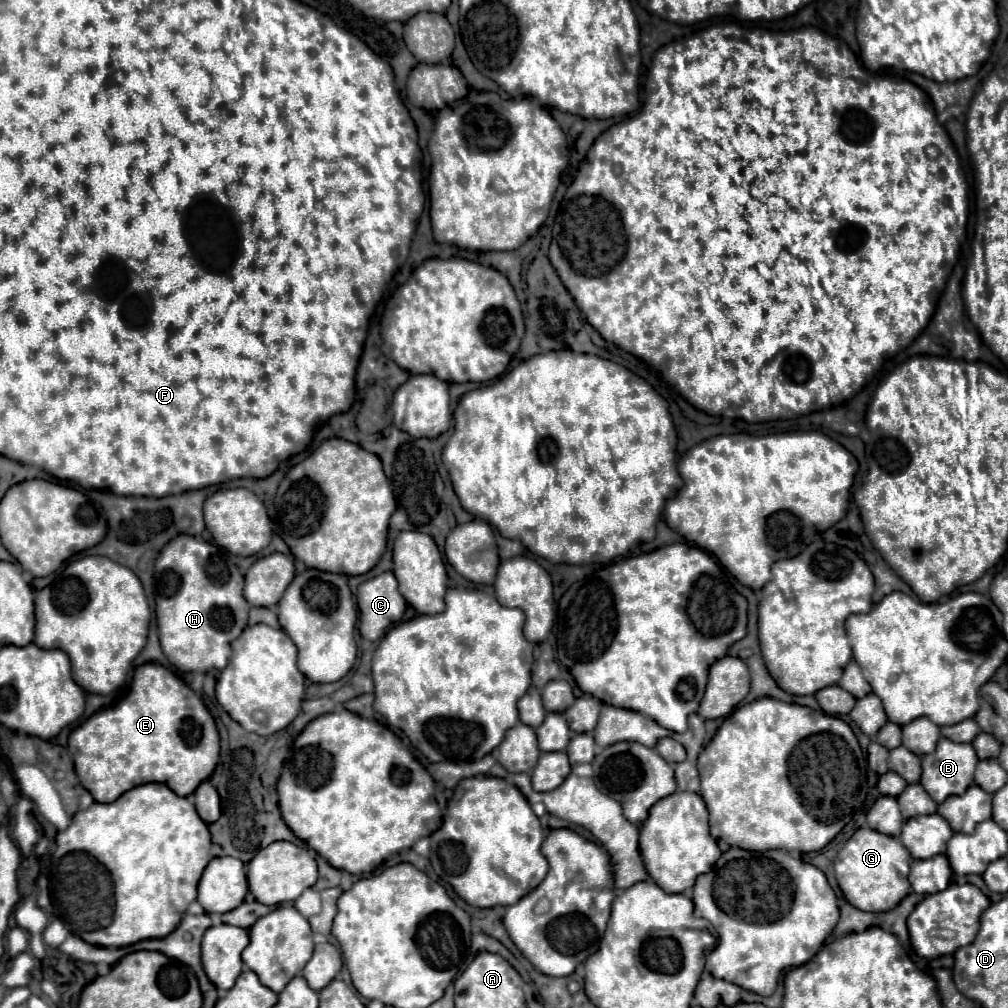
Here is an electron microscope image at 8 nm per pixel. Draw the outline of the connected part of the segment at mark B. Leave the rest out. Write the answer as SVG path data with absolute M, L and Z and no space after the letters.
M940 739L934 753L922 757L922 787L928 791L928 795L942 803L948 795L962 795L972 783L974 783L974 767L978 763L978 757L974 753L974 747L970 743L954 743L950 739Z

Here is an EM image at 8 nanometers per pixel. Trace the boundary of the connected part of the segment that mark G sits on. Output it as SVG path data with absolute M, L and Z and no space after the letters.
M858 829L834 859L834 873L838 887L850 905L860 911L878 913L894 909L910 893L910 861L912 857L906 853L906 847L898 837L890 837L872 829Z

